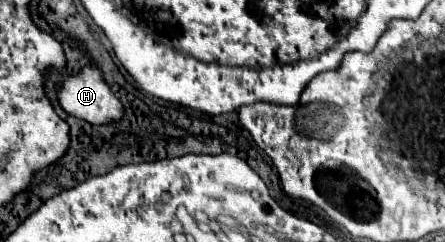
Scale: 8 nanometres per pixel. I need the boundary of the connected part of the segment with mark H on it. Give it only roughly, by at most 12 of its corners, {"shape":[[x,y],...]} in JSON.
{"shape":[[96,67],[62,85],[60,105],[88,123],[122,119]]}

